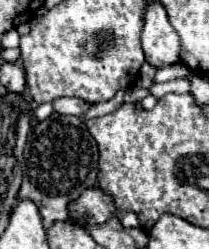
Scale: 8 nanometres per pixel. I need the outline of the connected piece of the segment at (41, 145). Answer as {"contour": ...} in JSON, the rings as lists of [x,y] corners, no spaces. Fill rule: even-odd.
{"contour":[[[52,116],[36,122],[24,156],[24,180],[18,196],[36,202],[44,228],[50,228],[54,222],[70,222],[70,202],[98,182],[98,146],[86,130],[86,122],[78,116]]]}

